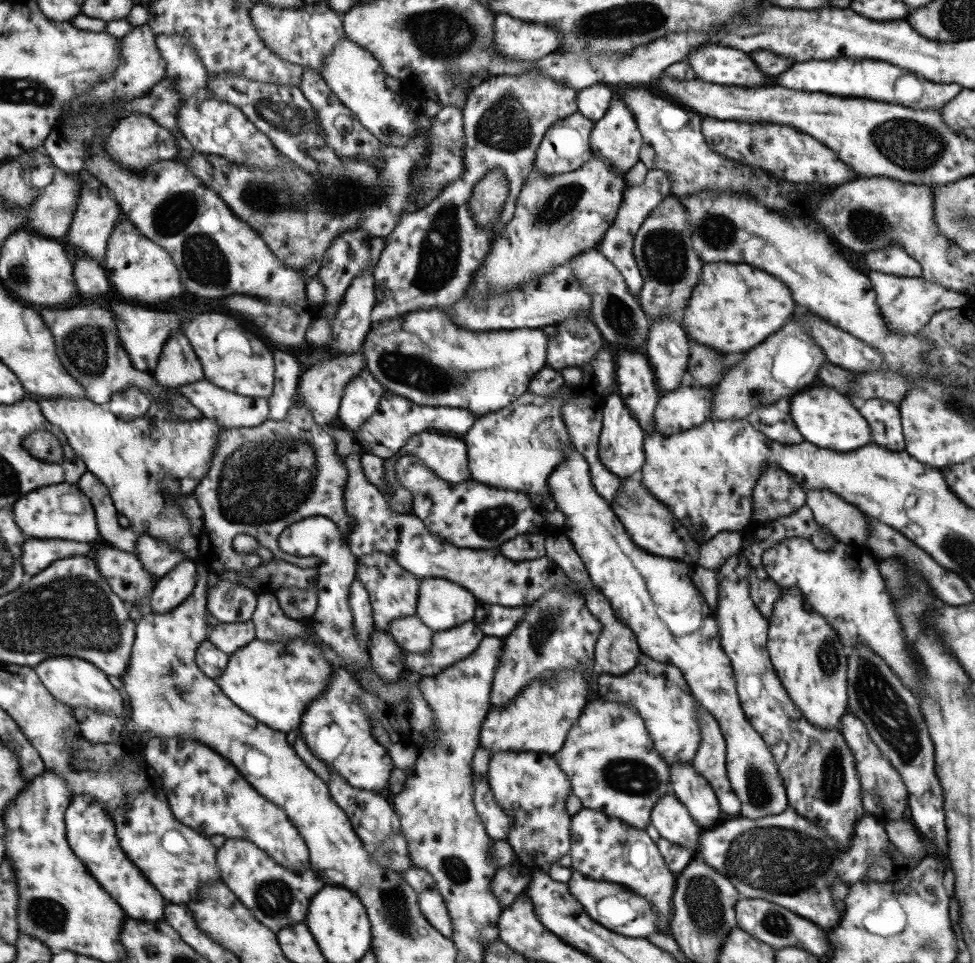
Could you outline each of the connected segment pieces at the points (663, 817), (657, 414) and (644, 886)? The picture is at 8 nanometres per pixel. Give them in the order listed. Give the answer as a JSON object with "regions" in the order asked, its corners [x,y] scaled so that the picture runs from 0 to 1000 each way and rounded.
{"regions":[[[[683,822],[676,829],[668,840],[667,856],[678,870],[713,886],[721,861],[708,848],[692,826]]],[[[705,401],[686,408],[678,408],[670,427],[670,449],[684,454],[727,436],[731,402]]],[[[596,838],[585,847],[584,889],[587,903],[602,913],[621,915],[648,924],[665,935],[674,950],[673,966],[685,969],[688,953],[688,931],[692,923],[692,908],[684,902],[672,875],[661,862],[649,860],[634,849]]]]}

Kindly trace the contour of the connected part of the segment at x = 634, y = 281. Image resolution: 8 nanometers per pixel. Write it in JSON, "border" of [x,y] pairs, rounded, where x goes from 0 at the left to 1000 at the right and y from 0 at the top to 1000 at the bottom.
{"border":[[[665,175],[659,189],[653,193],[643,193],[638,200],[638,211],[635,213],[630,229],[621,240],[618,247],[606,259],[614,261],[637,283],[643,296],[643,301],[649,308],[654,307],[659,295],[658,285],[652,275],[649,263],[649,248],[653,238],[662,225],[684,204],[687,204],[687,187],[681,177]]]}

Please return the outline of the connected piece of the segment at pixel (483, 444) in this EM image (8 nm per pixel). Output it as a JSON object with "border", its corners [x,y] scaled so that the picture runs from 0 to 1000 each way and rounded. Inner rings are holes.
{"border":[[[615,361],[604,377],[593,381],[597,390],[594,399],[577,397],[577,402],[563,413],[536,407],[520,423],[489,433],[481,448],[474,453],[482,496],[497,505],[537,511],[545,524],[557,534],[562,547],[574,551],[577,534],[573,533],[560,508],[560,494],[583,474],[587,465],[574,427],[584,411],[600,411],[610,416],[610,407],[621,415],[632,403],[630,381],[627,366]]]}

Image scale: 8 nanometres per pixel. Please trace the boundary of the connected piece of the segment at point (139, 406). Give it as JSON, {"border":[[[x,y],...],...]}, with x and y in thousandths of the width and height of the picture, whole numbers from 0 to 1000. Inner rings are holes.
{"border":[[[132,402],[114,410],[114,414],[110,417],[110,426],[117,430],[122,436],[136,436],[142,432],[150,429],[151,424],[156,417],[156,413],[147,410],[141,402]]]}

